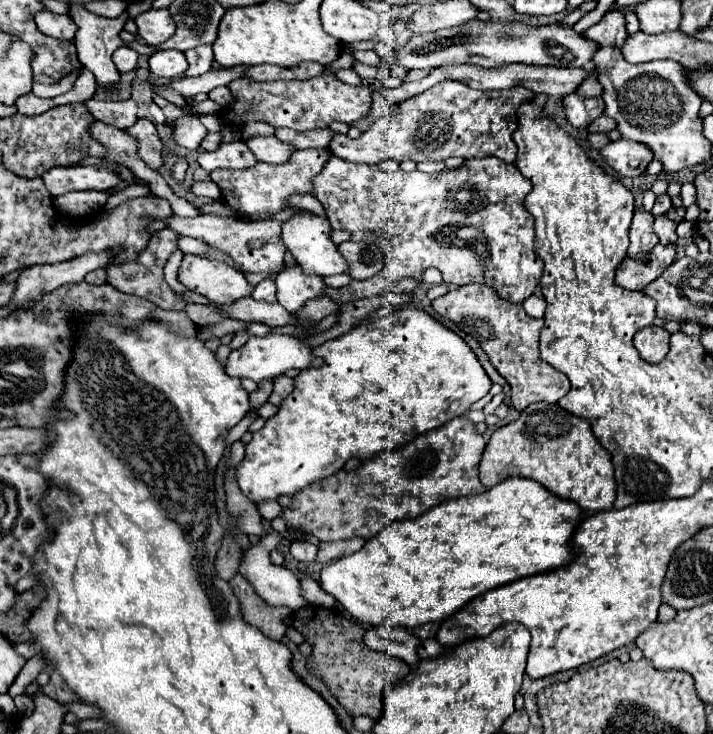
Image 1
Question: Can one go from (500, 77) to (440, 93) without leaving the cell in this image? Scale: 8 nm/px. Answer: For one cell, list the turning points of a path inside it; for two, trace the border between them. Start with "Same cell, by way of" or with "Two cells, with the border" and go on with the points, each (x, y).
Two cells, with the border (402, 102), (426, 92), (435, 84), (445, 80), (463, 82), (463, 84), (468, 84), (476, 91), (504, 90), (520, 86), (530, 90), (534, 95)

